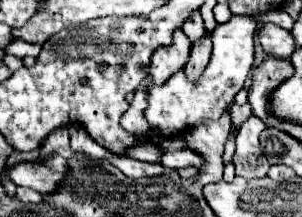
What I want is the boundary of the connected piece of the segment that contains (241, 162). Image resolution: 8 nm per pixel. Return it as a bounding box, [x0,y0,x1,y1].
[232,116,270,180]

